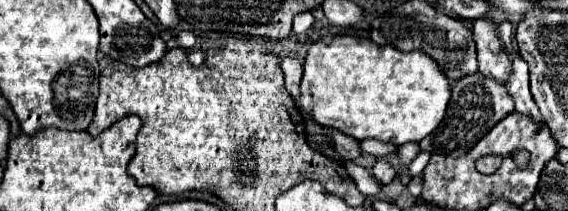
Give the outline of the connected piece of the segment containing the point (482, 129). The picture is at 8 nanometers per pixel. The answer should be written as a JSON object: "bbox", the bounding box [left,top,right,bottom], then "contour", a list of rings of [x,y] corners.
{"bbox":[420,72,514,158],"contour":[[[480,72],[466,74],[452,86],[448,112],[440,126],[420,142],[420,150],[428,154],[462,158],[478,144],[478,140],[482,140],[490,132],[490,128],[494,128],[500,122],[500,118],[504,118],[510,112],[514,112],[514,100],[506,92],[504,84],[498,84]]]}

